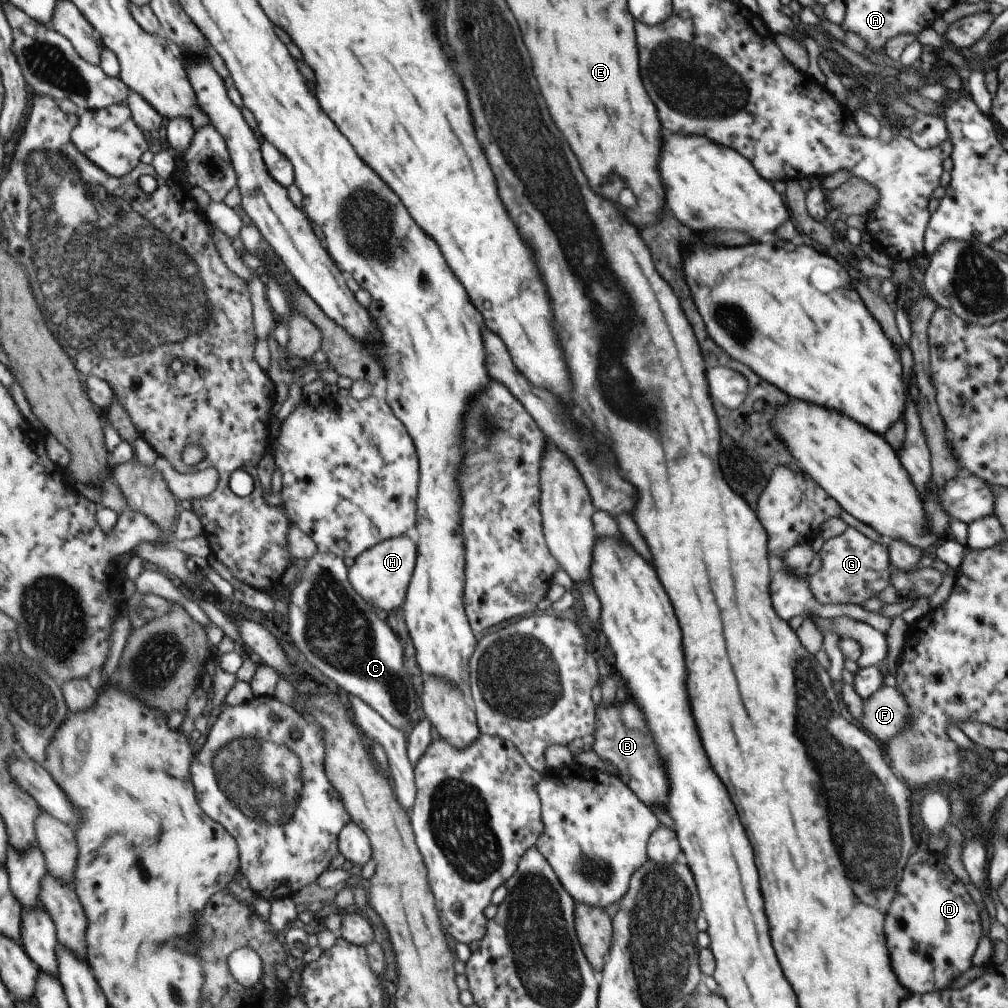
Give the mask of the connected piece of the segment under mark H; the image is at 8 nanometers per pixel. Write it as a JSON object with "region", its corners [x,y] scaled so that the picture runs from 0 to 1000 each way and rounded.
{"region":[[[402,530],[361,546],[346,563],[346,577],[350,585],[374,605],[394,603],[400,595],[400,589],[404,589],[404,581],[407,580],[413,562],[413,549],[414,542]]]}

